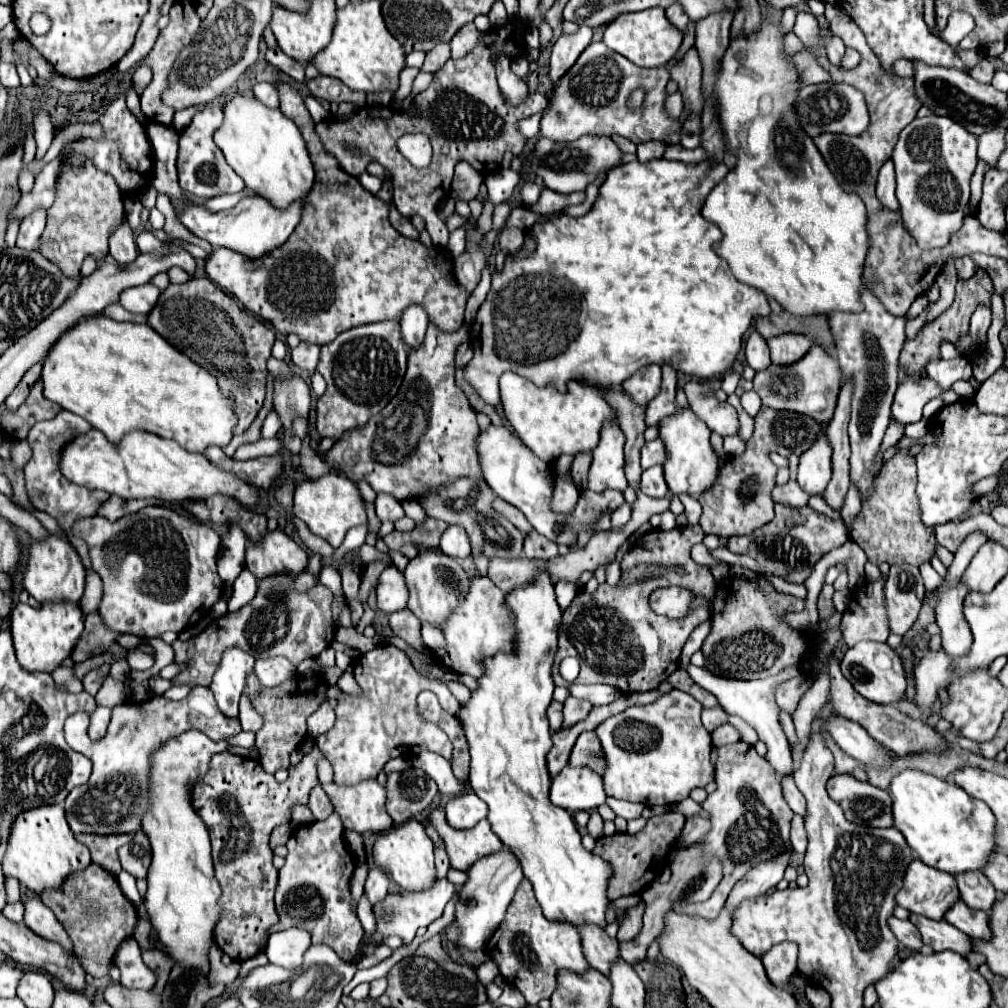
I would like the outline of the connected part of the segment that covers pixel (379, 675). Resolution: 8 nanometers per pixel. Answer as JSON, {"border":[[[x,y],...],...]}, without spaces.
{"border":[[[394,645],[360,655],[354,677],[362,687],[362,697],[342,695],[336,707],[336,725],[316,739],[316,745],[334,767],[334,783],[354,785],[366,777],[376,777],[392,757],[400,757],[410,749],[412,753],[434,751],[450,761],[452,741],[442,729],[422,719],[416,705],[420,691],[430,689],[440,695],[444,685],[418,675],[406,653]]]}

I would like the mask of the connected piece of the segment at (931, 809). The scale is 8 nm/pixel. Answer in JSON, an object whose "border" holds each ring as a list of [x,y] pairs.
{"border":[[[906,769],[890,781],[894,827],[906,837],[920,861],[946,873],[980,869],[994,851],[994,815],[984,801],[970,797],[956,783],[934,775]]]}

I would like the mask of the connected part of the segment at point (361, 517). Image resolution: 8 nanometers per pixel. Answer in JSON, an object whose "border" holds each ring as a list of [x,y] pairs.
{"border":[[[326,473],[316,479],[300,481],[294,493],[294,515],[302,519],[314,535],[326,539],[334,549],[342,545],[344,535],[350,527],[366,523],[366,511],[362,507],[362,497],[356,485],[348,477],[336,473]]]}

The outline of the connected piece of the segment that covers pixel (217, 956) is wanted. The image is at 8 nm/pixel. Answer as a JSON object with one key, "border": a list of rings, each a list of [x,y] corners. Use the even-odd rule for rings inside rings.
{"border":[[[212,941],[210,949],[208,949],[208,957],[210,957],[210,981],[212,985],[230,985],[238,973],[240,973],[240,965],[238,963],[230,963],[230,965],[224,965],[222,963],[222,951],[218,949],[218,945]]]}

